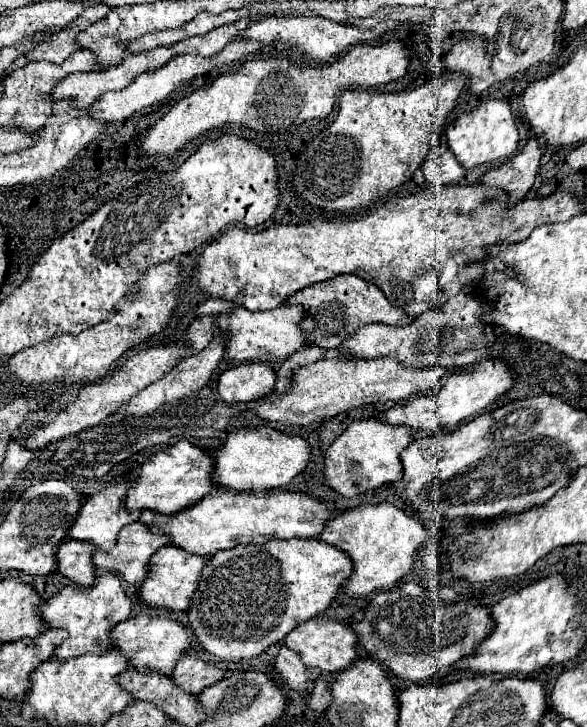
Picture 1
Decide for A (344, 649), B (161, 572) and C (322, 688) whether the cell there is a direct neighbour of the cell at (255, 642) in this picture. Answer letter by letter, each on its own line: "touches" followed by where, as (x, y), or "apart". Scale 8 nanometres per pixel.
A: touches (299, 623)
B: touches (197, 584)
C: apart

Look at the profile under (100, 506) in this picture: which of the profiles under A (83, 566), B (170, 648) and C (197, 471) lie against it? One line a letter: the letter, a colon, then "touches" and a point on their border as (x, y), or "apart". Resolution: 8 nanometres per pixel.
A: touches (84, 540)
B: apart
C: touches (126, 497)

